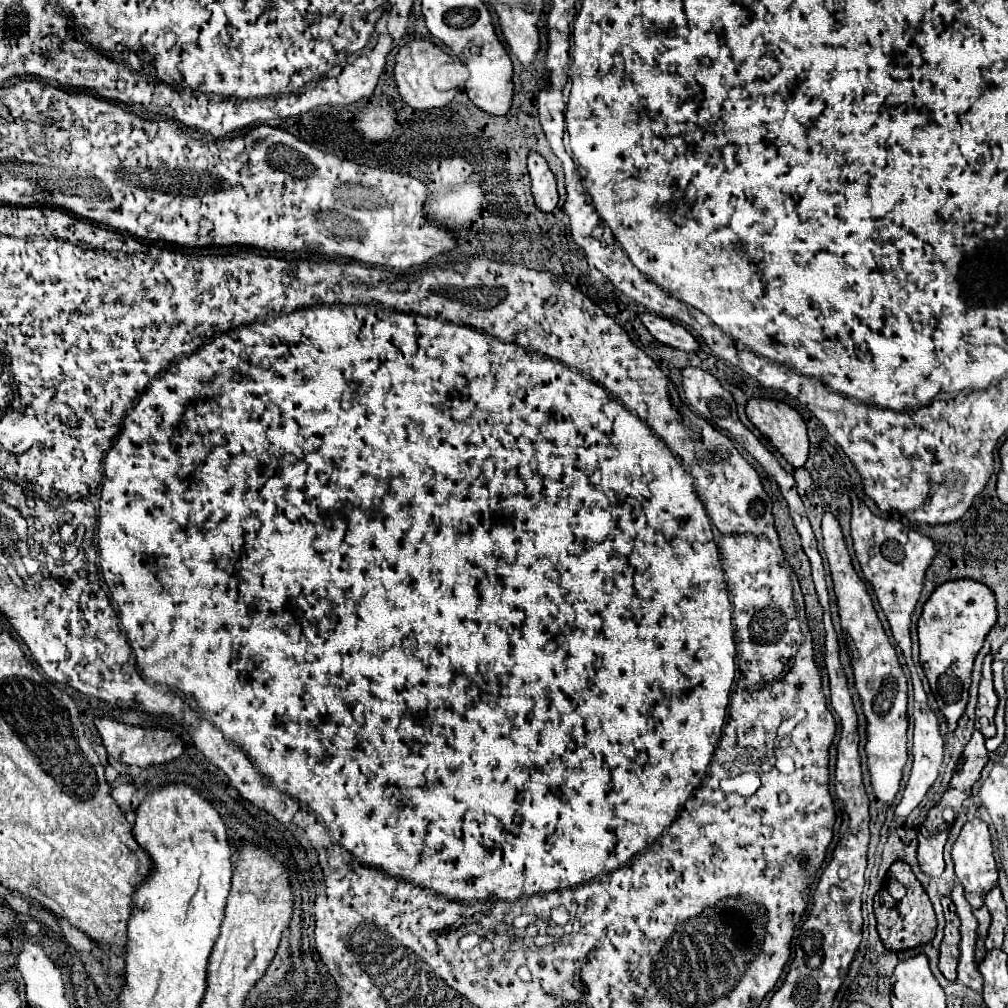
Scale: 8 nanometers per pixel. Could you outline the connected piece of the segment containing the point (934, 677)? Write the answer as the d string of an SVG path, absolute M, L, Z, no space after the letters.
M955 579L939 585L931 593L917 621L921 665L937 699L937 705L947 719L949 731L955 731L957 721L965 711L971 685L971 667L985 641L985 635L995 625L995 621L997 611L993 591L973 579Z

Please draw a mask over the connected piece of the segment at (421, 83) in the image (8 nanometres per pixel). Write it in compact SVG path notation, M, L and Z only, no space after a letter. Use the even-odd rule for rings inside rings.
M413 39L405 43L397 53L397 65L395 65L395 79L397 89L405 103L409 103L413 109L435 109L446 106L455 97L455 73L453 73L455 61L451 55L447 55L441 47L423 41Z

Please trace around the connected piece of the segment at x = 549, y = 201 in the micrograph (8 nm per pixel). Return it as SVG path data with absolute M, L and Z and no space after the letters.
M531 151L527 169L529 169L529 177L531 177L531 191L535 197L535 205L545 213L553 211L559 197L557 197L557 189L555 189L555 177L553 177L551 169L547 167L547 161L537 151Z

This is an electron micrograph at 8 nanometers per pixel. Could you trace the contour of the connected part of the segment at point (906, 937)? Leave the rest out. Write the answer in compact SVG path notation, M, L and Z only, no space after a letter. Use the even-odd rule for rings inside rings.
M897 861L897 863L891 865L889 879L895 879L895 881L903 883L903 887L907 889L907 895L901 901L891 901L889 899L883 905L877 903L875 917L877 917L877 931L879 931L879 937L881 937L883 945L889 951L905 951L905 949L929 943L935 937L937 919L935 919L935 913L933 913L933 907L931 907L931 901L929 901L925 889L915 879L911 867L907 863L903 863L903 861Z

